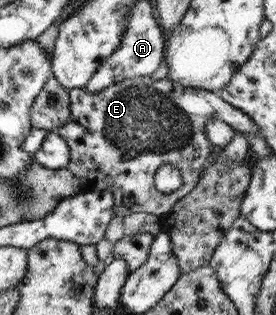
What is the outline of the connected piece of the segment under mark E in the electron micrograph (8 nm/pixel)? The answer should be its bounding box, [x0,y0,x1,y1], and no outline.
[55,76,260,218]

